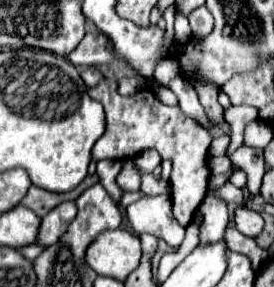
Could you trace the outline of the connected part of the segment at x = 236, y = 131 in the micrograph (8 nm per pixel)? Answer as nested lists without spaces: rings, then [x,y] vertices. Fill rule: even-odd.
[[[230,106],[230,108],[224,108],[224,118],[232,126],[232,138],[240,140],[244,134],[244,126],[256,120],[258,112],[256,108],[250,108],[250,106]]]

